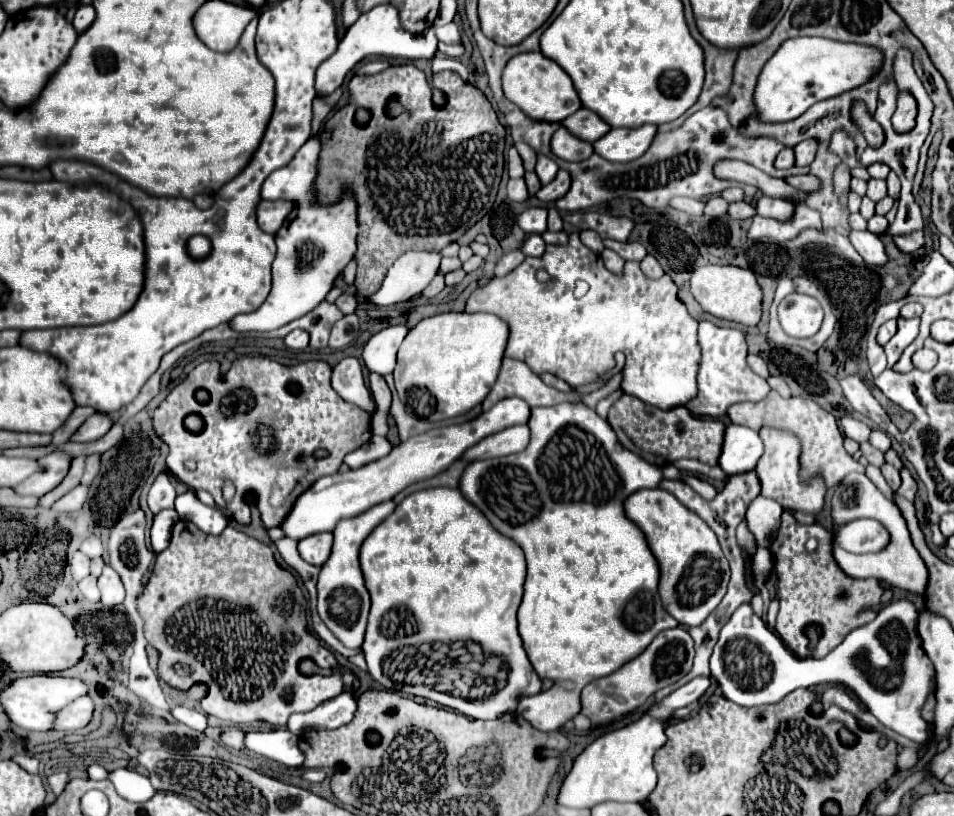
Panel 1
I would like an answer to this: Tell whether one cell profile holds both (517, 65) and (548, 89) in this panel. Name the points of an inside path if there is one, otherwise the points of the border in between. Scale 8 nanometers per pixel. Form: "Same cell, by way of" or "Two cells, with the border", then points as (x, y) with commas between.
Same cell, by way of (545, 95)

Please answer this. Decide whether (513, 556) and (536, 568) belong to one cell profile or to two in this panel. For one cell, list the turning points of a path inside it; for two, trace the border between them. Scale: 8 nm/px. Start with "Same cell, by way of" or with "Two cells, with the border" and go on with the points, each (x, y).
Two cells, with the border (482, 512), (499, 534), (513, 539), (521, 547), (526, 558), (524, 594), (521, 605), (518, 608), (517, 619)

